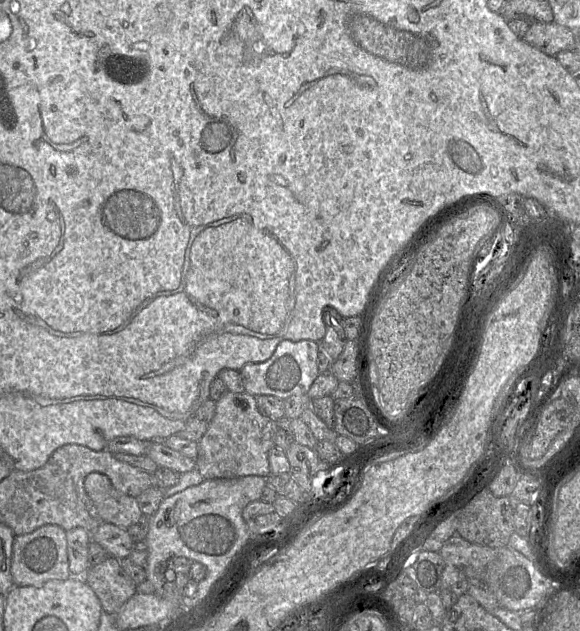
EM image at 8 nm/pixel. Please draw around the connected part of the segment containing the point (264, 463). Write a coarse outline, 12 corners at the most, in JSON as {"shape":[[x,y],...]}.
{"shape":[[226,391],[198,441],[206,479],[268,477],[273,421]]}

